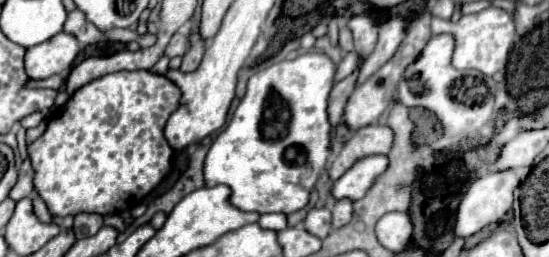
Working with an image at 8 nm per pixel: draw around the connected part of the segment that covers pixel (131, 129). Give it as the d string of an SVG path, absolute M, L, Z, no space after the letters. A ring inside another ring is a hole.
M148 70L114 72L100 76L72 94L72 98L54 112L46 132L28 146L34 166L34 188L46 202L50 214L76 216L78 212L114 214L130 210L160 184L172 168L172 146L164 138L164 126L170 114L180 106L180 88L166 76Z

